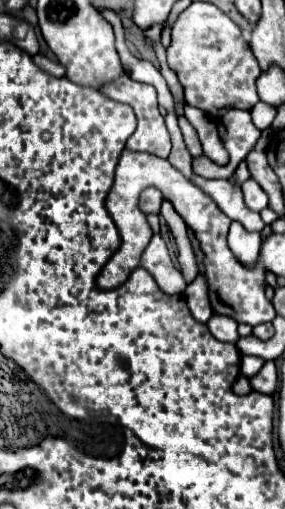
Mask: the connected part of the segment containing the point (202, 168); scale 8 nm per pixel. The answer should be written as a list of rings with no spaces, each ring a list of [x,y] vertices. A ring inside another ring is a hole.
[[[229,152],[229,162],[225,164],[225,166],[219,166],[219,164],[215,164],[213,160],[209,160],[207,156],[199,156],[199,158],[195,158],[195,162],[193,162],[193,170],[199,174],[199,176],[203,176],[203,178],[229,178],[233,172],[235,172],[235,168],[237,168],[237,164],[241,162],[241,160],[245,160],[245,156],[247,156],[249,152]]]

